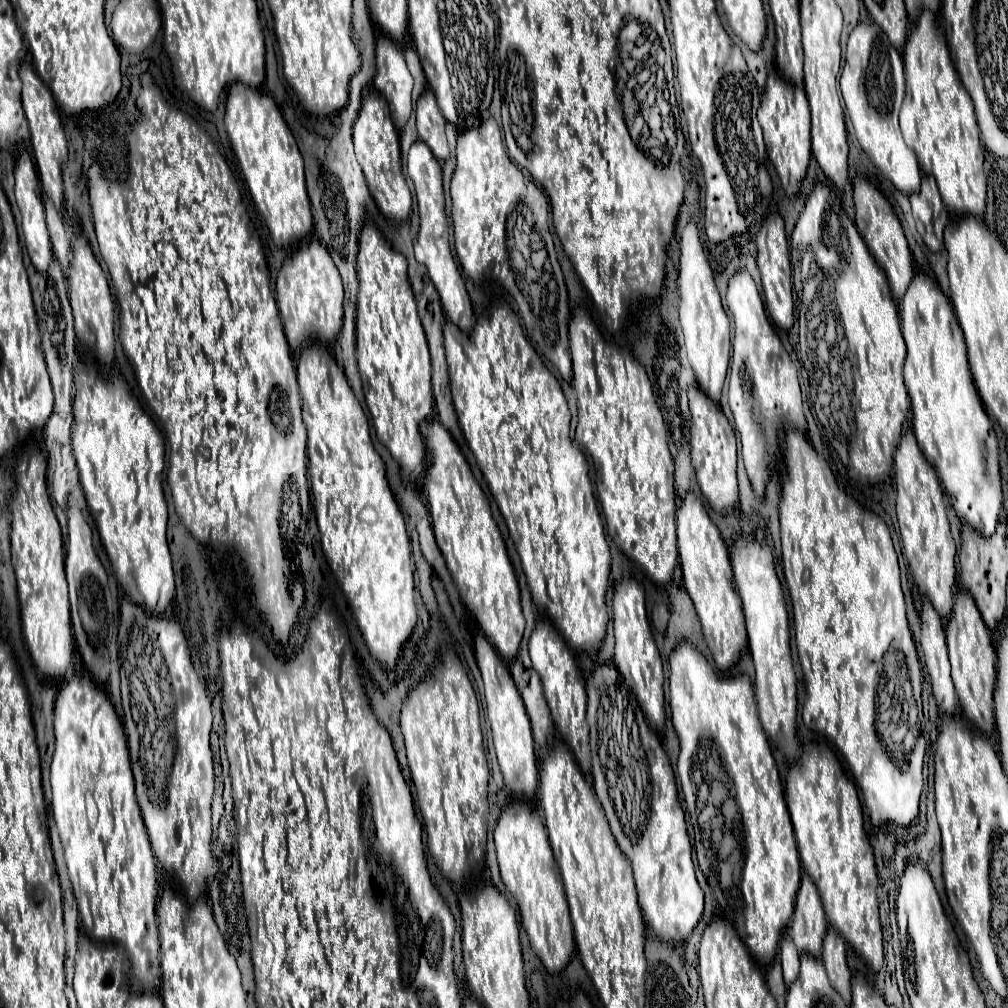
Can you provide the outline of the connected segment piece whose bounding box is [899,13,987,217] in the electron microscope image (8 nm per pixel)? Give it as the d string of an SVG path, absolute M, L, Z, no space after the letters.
M919 15L909 33L903 61L907 77L907 97L899 113L903 139L915 151L921 171L935 177L945 207L981 217L987 197L987 179L983 173L985 151L979 141L971 97L957 77L947 43L937 29L935 15Z

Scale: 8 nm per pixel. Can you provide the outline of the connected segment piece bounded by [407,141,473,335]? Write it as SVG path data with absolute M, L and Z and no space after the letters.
M415 141L409 149L407 157L407 171L409 177L413 179L415 193L417 193L417 203L419 203L419 219L421 219L421 229L417 235L415 243L415 257L419 263L423 263L429 271L429 277L439 291L441 297L441 307L451 323L455 323L463 333L471 333L473 329L473 309L471 309L471 299L465 291L463 277L459 273L459 267L451 255L449 247L449 231L447 231L447 217L445 217L445 201L443 201L443 183L441 183L441 165L429 153L429 147L423 141Z

